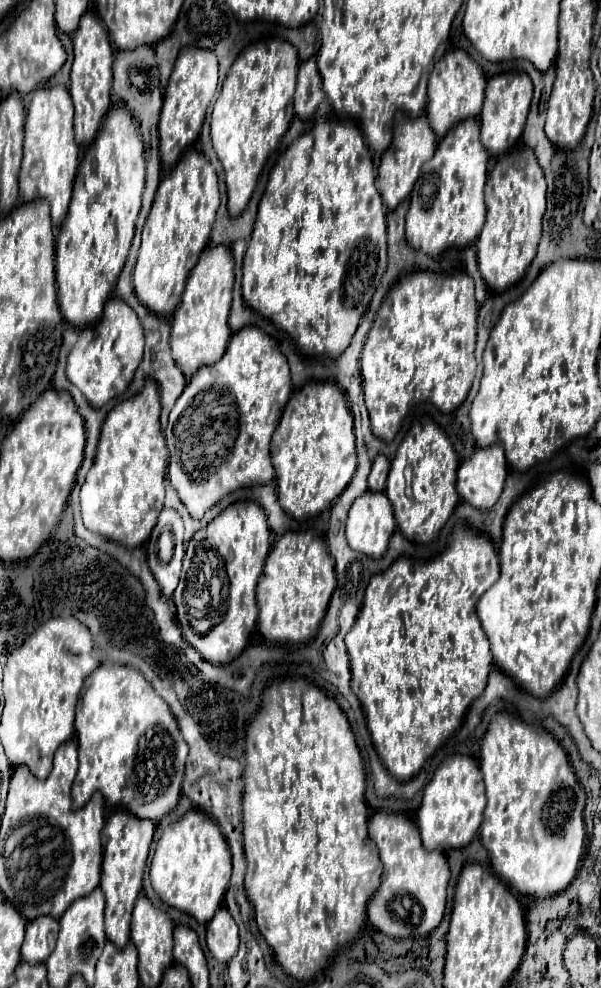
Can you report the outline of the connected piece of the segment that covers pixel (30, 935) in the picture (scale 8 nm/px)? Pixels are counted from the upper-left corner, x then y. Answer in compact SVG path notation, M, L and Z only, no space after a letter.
M38 917L26 925L26 939L20 947L22 961L34 965L44 963L46 957L54 951L54 941L58 937L58 919Z

